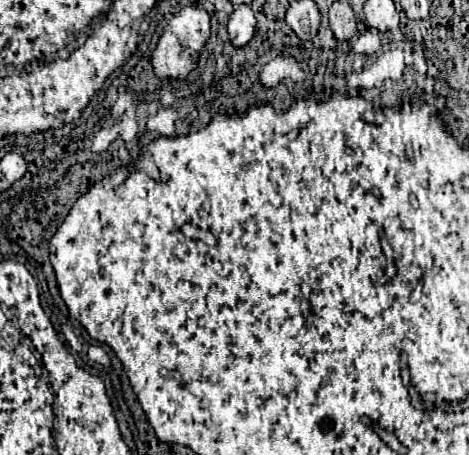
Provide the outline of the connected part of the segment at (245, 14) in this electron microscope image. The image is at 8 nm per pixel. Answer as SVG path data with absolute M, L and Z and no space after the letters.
M236 4L228 20L228 34L232 44L244 46L254 36L254 24L256 24L256 18L252 8L248 4Z

